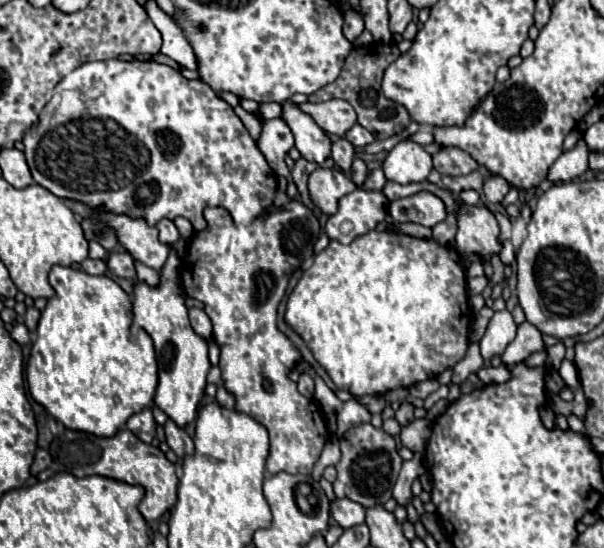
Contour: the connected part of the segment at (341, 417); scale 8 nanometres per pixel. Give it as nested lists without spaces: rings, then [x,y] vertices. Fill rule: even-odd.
[[[354,400],[344,402],[344,408],[338,414],[338,436],[342,436],[342,432],[346,428],[350,428],[350,424],[362,424],[368,420],[370,420],[370,414],[362,404],[358,404]]]

